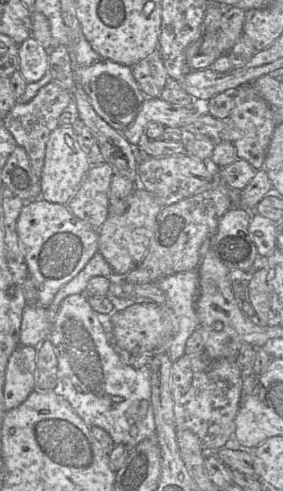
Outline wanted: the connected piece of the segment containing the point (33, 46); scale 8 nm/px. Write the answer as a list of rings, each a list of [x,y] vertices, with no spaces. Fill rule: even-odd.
[[[33,36],[19,45],[18,70],[27,83],[39,81],[49,70],[49,50]]]

